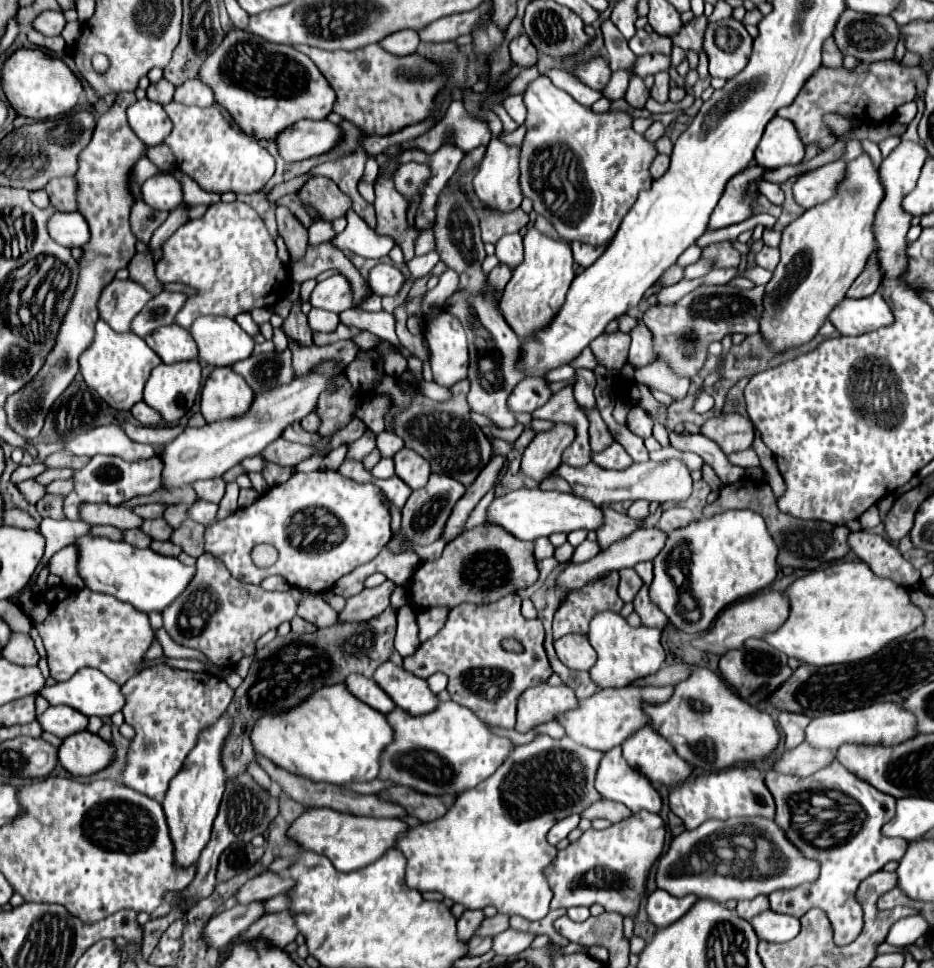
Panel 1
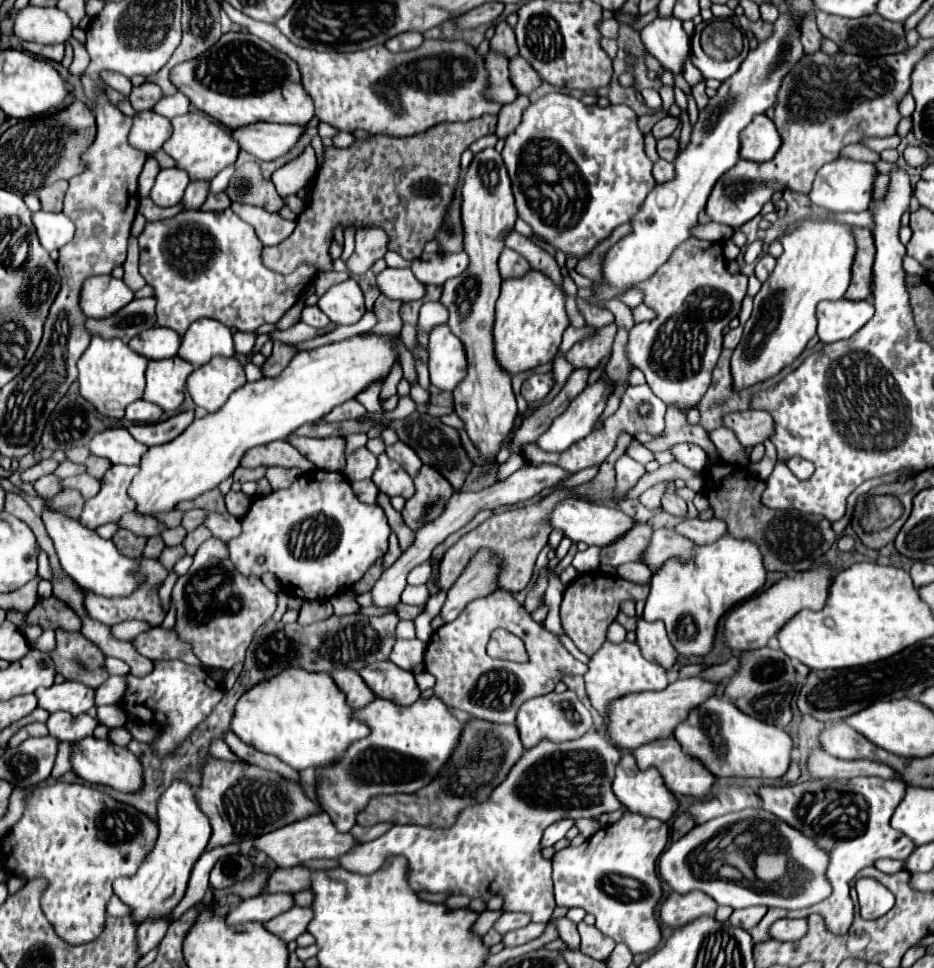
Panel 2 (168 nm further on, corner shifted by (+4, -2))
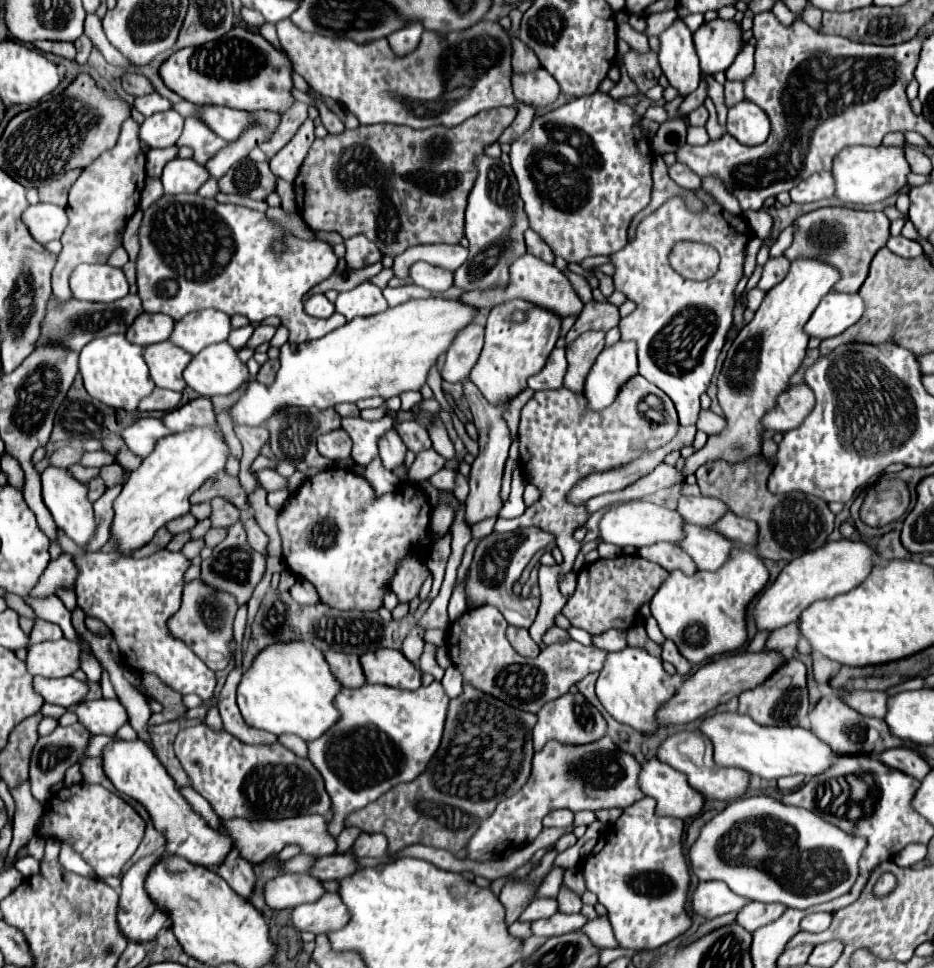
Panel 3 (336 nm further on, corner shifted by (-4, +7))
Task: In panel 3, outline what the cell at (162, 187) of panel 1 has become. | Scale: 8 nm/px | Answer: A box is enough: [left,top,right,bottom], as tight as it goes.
[162,158,208,194]

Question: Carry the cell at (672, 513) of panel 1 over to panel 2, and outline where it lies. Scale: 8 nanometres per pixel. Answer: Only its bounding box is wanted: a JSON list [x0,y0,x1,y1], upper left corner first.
[676,517,728,545]

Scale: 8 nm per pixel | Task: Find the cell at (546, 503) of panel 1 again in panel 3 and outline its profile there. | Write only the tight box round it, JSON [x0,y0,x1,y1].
[600,500,682,548]

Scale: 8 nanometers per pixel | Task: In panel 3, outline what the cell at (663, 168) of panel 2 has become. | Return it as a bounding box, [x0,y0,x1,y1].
[668,162,702,190]

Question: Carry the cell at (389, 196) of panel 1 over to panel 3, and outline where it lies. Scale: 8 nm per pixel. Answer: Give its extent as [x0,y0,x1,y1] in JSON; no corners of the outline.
[344,234,382,270]

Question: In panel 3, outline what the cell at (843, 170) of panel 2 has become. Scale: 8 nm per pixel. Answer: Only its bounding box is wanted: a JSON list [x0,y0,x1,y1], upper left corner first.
[832,146,910,204]

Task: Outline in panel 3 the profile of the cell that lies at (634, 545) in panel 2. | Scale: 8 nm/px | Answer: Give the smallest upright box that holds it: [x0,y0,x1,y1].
[638,542,696,574]

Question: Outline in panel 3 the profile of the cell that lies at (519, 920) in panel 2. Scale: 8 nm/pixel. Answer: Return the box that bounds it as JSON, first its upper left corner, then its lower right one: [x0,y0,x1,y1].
[520,898,556,922]

